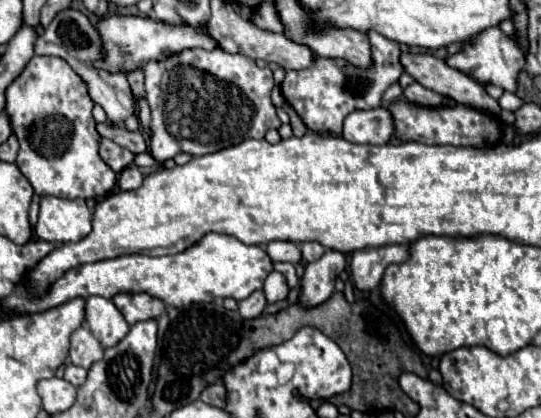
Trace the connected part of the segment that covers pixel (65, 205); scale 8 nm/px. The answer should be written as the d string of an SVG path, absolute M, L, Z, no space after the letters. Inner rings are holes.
M43 196L35 232L51 244L79 242L91 232L91 212L83 198L59 200L57 196Z

